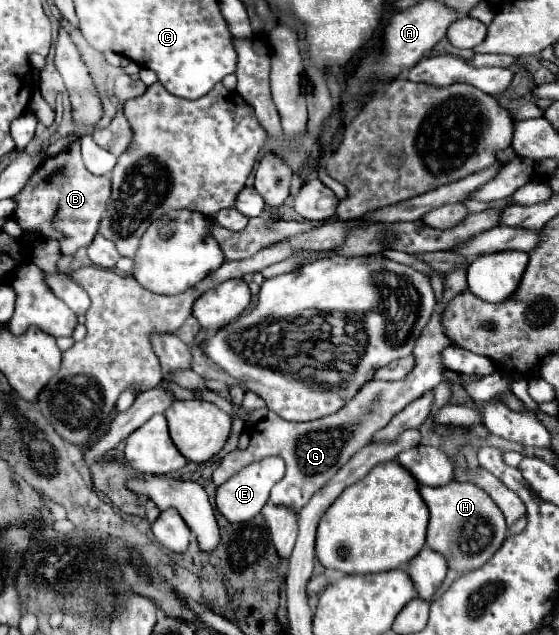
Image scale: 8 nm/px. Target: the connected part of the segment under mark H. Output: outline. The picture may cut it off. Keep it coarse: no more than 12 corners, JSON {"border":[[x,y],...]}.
{"border":[[471,482],[421,486],[427,546],[449,570],[503,544],[497,504]]}

